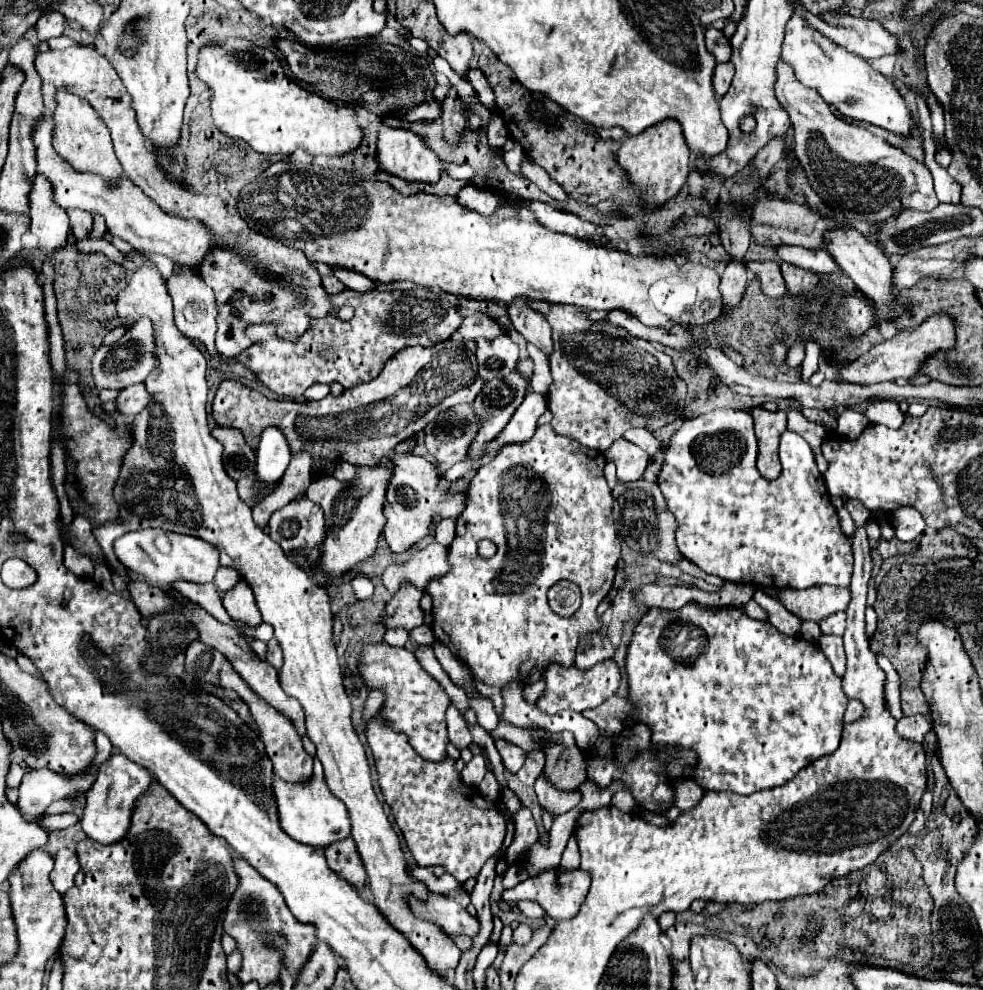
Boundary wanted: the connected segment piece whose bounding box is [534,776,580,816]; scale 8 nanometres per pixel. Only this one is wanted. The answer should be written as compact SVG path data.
M540 776L534 784L536 796L538 796L538 804L552 812L554 816L568 812L570 808L574 808L580 802L580 792L562 792L558 788L554 788L544 776Z

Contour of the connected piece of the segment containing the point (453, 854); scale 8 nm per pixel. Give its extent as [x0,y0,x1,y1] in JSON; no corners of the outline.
[366,718,506,882]

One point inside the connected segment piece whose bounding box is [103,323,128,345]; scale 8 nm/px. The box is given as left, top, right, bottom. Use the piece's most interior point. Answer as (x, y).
(114, 335)

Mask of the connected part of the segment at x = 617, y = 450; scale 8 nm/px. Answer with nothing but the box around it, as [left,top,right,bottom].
[606,438,650,482]

